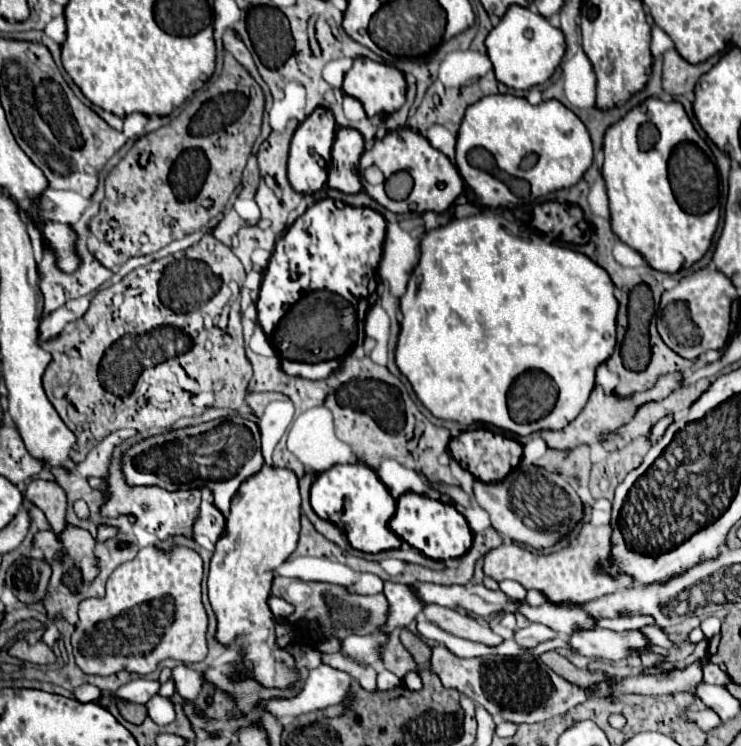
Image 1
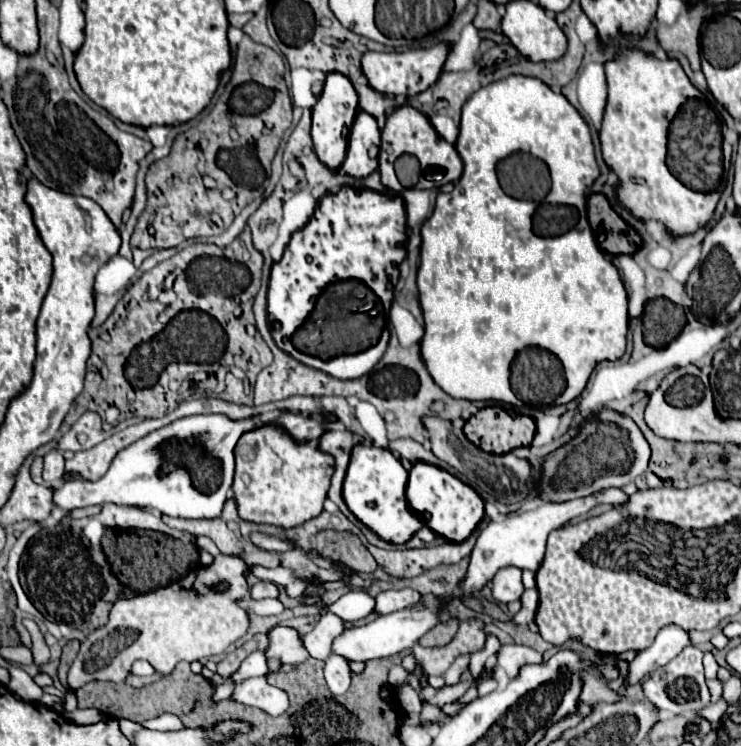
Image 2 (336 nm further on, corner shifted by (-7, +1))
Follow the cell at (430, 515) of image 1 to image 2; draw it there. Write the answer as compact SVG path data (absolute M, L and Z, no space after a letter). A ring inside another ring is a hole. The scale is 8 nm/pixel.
M429 463L413 465L413 469L409 471L405 495L407 495L411 509L421 517L425 527L453 543L465 541L475 531L479 521L483 519L483 501L477 495L477 491L473 487L461 483L451 473L447 473L435 465L429 465Z

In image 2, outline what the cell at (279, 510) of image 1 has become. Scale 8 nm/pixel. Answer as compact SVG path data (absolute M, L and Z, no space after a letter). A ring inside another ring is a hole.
M267 425L249 431L239 439L235 463L233 493L243 521L291 529L323 511L323 501L333 475L333 457L317 447L295 443L285 431Z

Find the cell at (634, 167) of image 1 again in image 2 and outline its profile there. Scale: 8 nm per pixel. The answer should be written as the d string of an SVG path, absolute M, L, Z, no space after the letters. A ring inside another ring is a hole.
M631 49L621 51L615 61L605 63L605 73L607 73L607 85L609 85L609 99L607 99L607 109L605 109L599 137L601 137L603 159L611 167L611 171L615 171L619 177L619 185L617 185L619 203L625 209L629 209L633 217L639 221L655 219L663 223L667 233L671 233L673 237L691 235L697 229L705 227L707 221L713 217L721 191L719 189L713 189L711 193L693 191L685 187L681 181L677 181L665 165L669 123L673 121L673 117L677 115L677 111L687 99L701 99L701 93L691 85L685 71L675 59L657 61L655 57L645 55L641 51L631 51Z

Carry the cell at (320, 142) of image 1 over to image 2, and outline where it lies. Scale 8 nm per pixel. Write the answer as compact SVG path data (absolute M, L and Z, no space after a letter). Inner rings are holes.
M329 73L325 79L323 93L319 95L317 105L313 107L313 123L311 123L311 139L313 139L313 151L317 153L319 161L329 167L331 171L339 169L347 155L347 131L353 125L357 111L357 93L351 85L351 81L341 73Z

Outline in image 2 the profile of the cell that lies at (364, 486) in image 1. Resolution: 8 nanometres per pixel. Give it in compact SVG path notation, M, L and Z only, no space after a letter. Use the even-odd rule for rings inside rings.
M357 445L351 453L347 475L343 481L343 499L351 509L351 513L361 523L365 523L377 537L401 545L407 543L423 527L423 521L407 505L405 485L407 485L407 471L399 463L399 459L391 455L389 449L373 445L371 447Z

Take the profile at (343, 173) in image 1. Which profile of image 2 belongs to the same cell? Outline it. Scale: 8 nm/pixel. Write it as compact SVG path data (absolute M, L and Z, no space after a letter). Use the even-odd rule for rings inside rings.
M359 111L349 133L347 141L347 157L341 165L341 169L351 177L367 177L377 169L377 159L369 159L367 151L369 147L379 147L381 133L377 127L377 121L365 113Z

